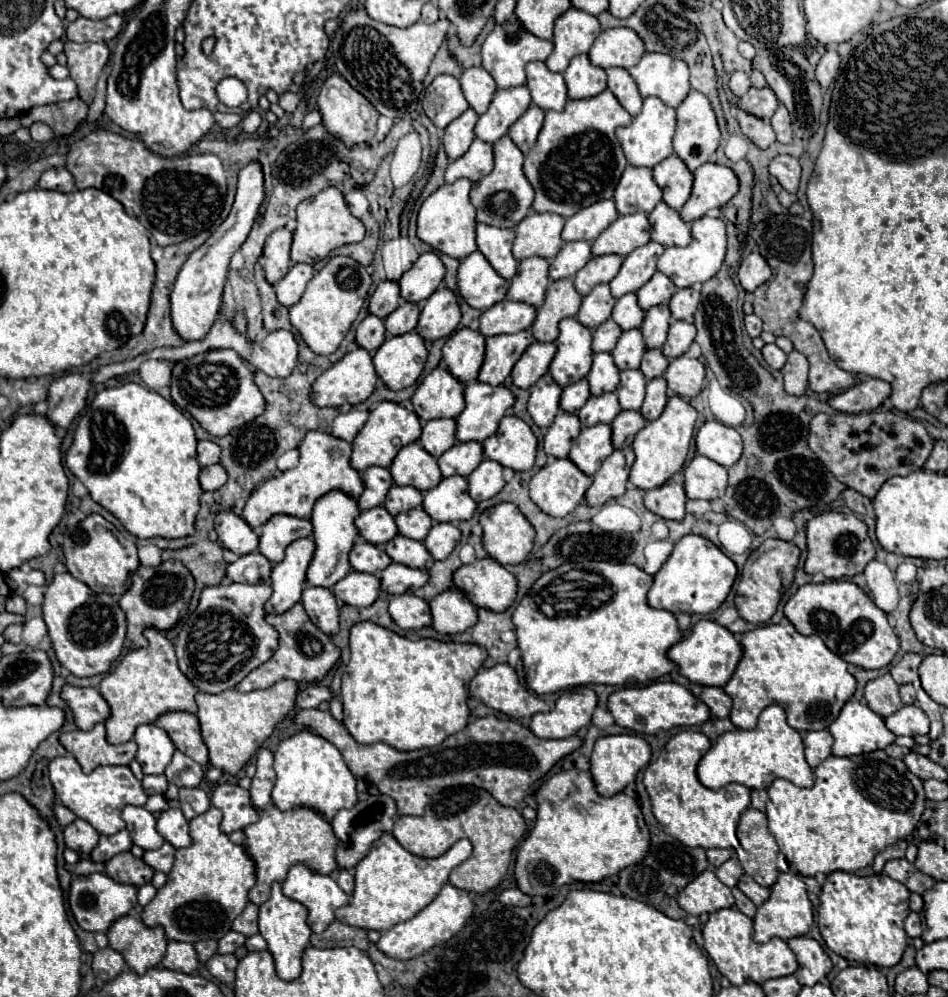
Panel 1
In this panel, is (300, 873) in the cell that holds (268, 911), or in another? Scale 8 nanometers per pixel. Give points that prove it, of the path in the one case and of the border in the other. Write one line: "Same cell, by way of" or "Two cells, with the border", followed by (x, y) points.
Two cells, with the border (282, 883), (285, 896), (288, 896), (291, 900), (301, 902), (301, 904), (307, 907), (307, 922), (313, 934)

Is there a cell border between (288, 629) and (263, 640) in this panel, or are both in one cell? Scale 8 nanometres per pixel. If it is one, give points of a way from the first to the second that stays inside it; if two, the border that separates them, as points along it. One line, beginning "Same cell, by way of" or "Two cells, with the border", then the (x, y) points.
Two cells, with the border (246, 676), (259, 668), (261, 664), (267, 662), (279, 647), (279, 632), (277, 632), (277, 629), (272, 624), (269, 624), (266, 615)

